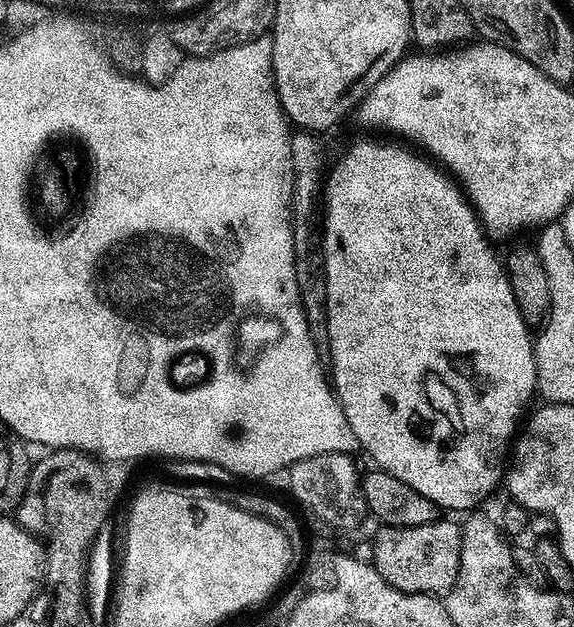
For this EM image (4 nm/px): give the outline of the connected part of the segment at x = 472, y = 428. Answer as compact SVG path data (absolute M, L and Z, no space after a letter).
M357 141L357 142L355 142L355 143L354 143L354 145L353 145L353 146L351 146L351 147L350 147L350 149L349 149L349 150L347 150L347 151L346 151L346 153L345 153L345 154L343 154L343 155L342 155L342 157L341 157L341 158L339 158L339 159L338 159L338 161L337 161L337 162L335 162L335 163L334 163L334 165L333 165L333 166L331 166L331 167L330 167L330 169L329 169L329 166L328 166L328 169L327 169L327 172L326 172L326 173L325 173L325 174L324 174L324 177L323 177L323 236L322 236L322 237L321 237L321 238L320 238L320 241L319 241L319 244L320 244L320 246L321 246L321 255L322 255L322 258L323 258L323 268L324 268L324 271L325 271L325 286L326 286L326 287L327 287L327 295L326 295L326 296L325 296L325 310L326 310L326 311L327 311L327 335L328 335L328 336L329 336L329 361L330 361L330 362L331 362L331 366L332 366L332 365L333 365L333 373L332 373L332 369L331 369L331 384L332 384L332 386L333 386L333 388L334 388L334 390L335 390L335 396L336 396L336 398L337 398L337 400L338 400L338 401L340 401L340 402L341 402L341 406L342 406L342 407L343 407L343 415L347 415L347 423L351 423L351 431L355 431L355 439L356 439L356 440L357 440L357 444L358 444L358 446L360 446L360 448L361 448L361 449L362 449L362 450L363 450L363 453L364 453L364 449L365 449L365 453L366 453L366 455L367 455L367 456L369 456L369 457L370 457L370 459L371 459L371 460L373 460L373 461L374 461L374 463L372 463L372 464L373 464L373 465L374 465L374 466L376 466L376 468L377 468L377 469L378 469L378 470L381 470L381 471L383 471L383 472L387 472L387 473L390 473L390 474L391 474L391 475L393 475L393 476L394 476L394 477L395 477L395 478L397 478L397 479L399 479L399 480L402 480L402 481L403 481L403 483L407 483L407 485L408 485L408 486L410 486L410 487L413 487L413 488L414 488L414 489L415 489L415 491L417 491L417 492L419 492L419 493L420 493L420 495L423 495L423 496L426 496L426 497L427 497L427 499L429 499L429 500L430 500L430 501L431 501L431 503L432 503L432 504L433 504L433 505L435 505L435 506L436 506L436 508L437 508L437 509L438 509L438 510L441 510L441 511L443 511L443 509L473 509L473 508L475 508L475 507L476 507L476 505L477 505L477 504L479 504L479 503L480 503L480 501L485 501L485 500L487 500L487 499L488 499L488 497L489 497L489 496L491 496L491 495L492 495L492 493L493 493L493 488L495 488L495 487L496 487L496 485L497 485L497 484L499 484L499 483L500 483L500 481L501 481L501 484L502 484L502 481L503 481L503 478L504 478L504 477L505 477L505 476L506 476L506 473L507 473L507 458L508 458L508 457L509 457L509 456L510 456L510 453L511 453L511 446L512 446L512 445L513 445L513 444L514 444L514 441L515 441L515 438L516 438L516 437L517 437L517 436L518 436L518 433L519 433L519 426L520 426L520 425L521 425L521 424L522 424L522 421L523 421L523 418L524 418L524 417L525 417L525 416L526 416L526 413L527 413L527 410L528 410L528 409L529 409L529 408L530 408L530 405L529 405L529 400L531 400L531 399L532 399L532 397L533 397L533 393L534 393L534 397L535 397L535 394L536 394L536 393L537 393L537 392L538 392L538 388L537 388L537 351L536 351L536 348L535 348L535 337L534 337L534 334L533 334L533 333L532 333L532 332L531 332L531 326L530 326L530 324L529 324L529 322L528 322L528 321L526 321L526 320L525 320L525 316L523 316L523 314L521 314L521 311L520 311L520 309L519 309L519 303L518 303L518 302L517 302L517 299L516 299L516 297L515 297L515 295L514 295L514 294L513 294L513 287L512 287L512 285L511 285L511 283L510 283L510 282L509 282L509 272L508 272L508 271L507 271L507 270L505 270L505 262L504 262L504 260L502 260L502 258L501 258L501 257L500 257L500 256L499 256L499 257L498 257L498 258L497 258L497 253L496 253L496 251L495 251L495 250L493 250L493 245L492 245L492 243L491 243L491 242L489 242L489 240L491 240L491 237L490 237L490 234L489 234L489 233L488 233L488 232L487 232L487 230L486 230L486 228L485 228L485 226L484 226L484 225L482 225L482 224L481 224L481 219L480 219L480 217L479 217L479 216L478 216L478 213L477 213L477 211L476 211L476 209L474 209L474 208L473 208L473 206L472 206L472 204L470 204L470 202L469 202L469 201L468 201L468 200L467 200L467 193L466 193L466 191L465 191L465 189L464 189L464 188L462 188L462 186L461 186L461 185L460 185L460 184L458 184L458 182L457 182L457 181L456 181L456 180L454 180L454 178L453 178L453 177L452 177L452 176L450 176L450 174L449 174L449 173L448 173L448 172L446 172L446 170L445 170L445 169L444 169L444 168L442 168L442 166L441 166L441 165L440 165L440 164L438 164L438 162L437 162L437 161L436 161L436 160L433 160L433 159L430 159L430 160L431 160L431 161L428 161L428 159L427 159L427 158L425 158L425 157L420 157L420 155L419 155L419 154L417 154L417 153L416 153L416 151L415 151L415 150L413 150L413 149L408 149L408 147L407 147L407 146L405 146L405 145L396 145L396 143L395 143L395 142L393 142L393 141Z

